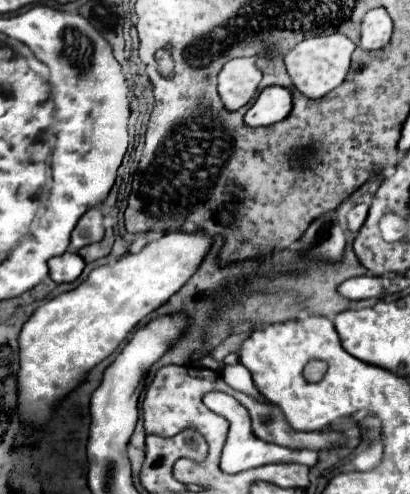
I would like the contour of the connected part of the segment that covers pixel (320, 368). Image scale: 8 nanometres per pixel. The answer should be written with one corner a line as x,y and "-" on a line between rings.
311,360
311,362
307,364
307,368
305,368
305,378
311,380
311,382
317,382
317,380
321,380
321,376
325,374
325,370
327,370
325,362
321,362
321,360

